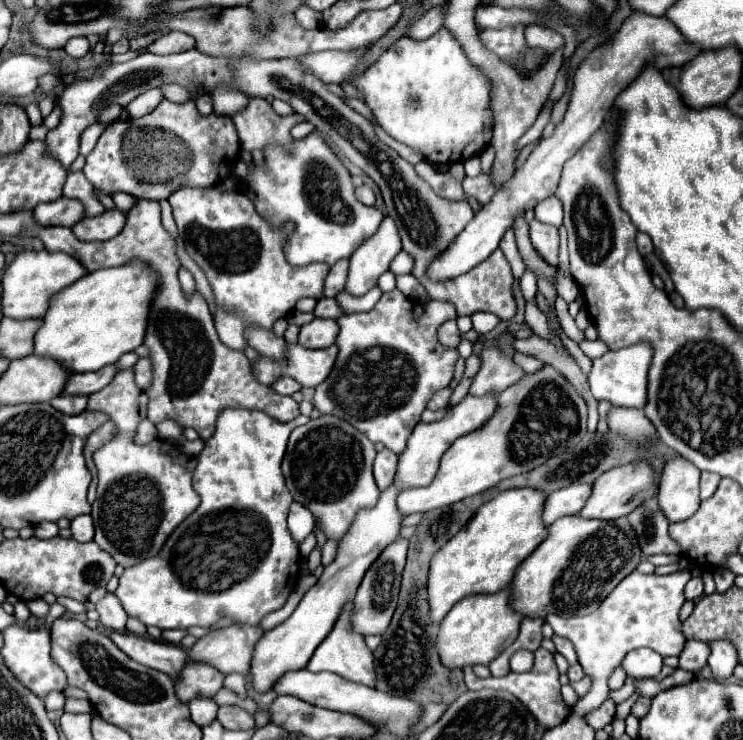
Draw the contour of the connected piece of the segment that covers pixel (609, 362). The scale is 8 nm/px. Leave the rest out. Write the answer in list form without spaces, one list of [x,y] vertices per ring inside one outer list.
[[[640,342],[628,348],[610,350],[604,356],[596,358],[590,372],[590,390],[596,400],[610,400],[614,406],[626,408],[644,408],[648,398],[648,370],[652,364],[654,350],[650,342]]]

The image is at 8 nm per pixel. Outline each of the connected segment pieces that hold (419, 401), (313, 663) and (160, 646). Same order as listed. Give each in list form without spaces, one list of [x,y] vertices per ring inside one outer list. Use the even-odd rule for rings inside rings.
[[[400,290],[382,294],[378,304],[370,312],[338,318],[338,360],[330,376],[320,386],[316,386],[314,406],[322,414],[332,414],[346,420],[362,434],[366,434],[372,442],[382,442],[388,450],[400,454],[402,450],[406,450],[410,432],[420,422],[420,414],[426,408],[426,400],[430,400],[430,396],[438,388],[448,386],[454,376],[454,362],[458,360],[458,352],[442,348],[436,338],[438,326],[450,318],[456,318],[456,308],[452,302],[430,300],[426,304],[416,304]]]
[[[346,602],[346,606],[342,608],[342,614],[338,616],[332,632],[324,638],[324,642],[316,648],[314,656],[310,658],[308,662],[308,670],[310,672],[322,672],[322,670],[328,670],[328,672],[334,672],[346,680],[352,680],[352,682],[358,682],[358,684],[366,684],[366,686],[374,686],[374,656],[372,656],[372,650],[366,646],[364,642],[364,636],[358,634],[352,626],[352,608],[354,604],[352,602]]]
[[[110,632],[110,640],[132,660],[136,660],[142,666],[166,672],[172,678],[178,678],[178,672],[186,664],[186,652],[180,646],[168,644],[168,642],[156,642],[138,634],[122,634],[122,632]]]

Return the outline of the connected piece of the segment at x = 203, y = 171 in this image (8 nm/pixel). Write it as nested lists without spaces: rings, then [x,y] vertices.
[[[162,100],[142,118],[112,122],[86,156],[84,176],[108,196],[126,192],[134,198],[164,200],[182,186],[212,188],[222,184],[232,174],[238,152],[240,140],[230,116],[202,116],[194,100],[184,104]]]

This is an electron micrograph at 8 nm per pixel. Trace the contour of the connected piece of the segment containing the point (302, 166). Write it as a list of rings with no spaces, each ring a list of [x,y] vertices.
[[[308,134],[296,140],[294,152],[270,148],[270,152],[264,152],[264,158],[264,168],[250,164],[250,176],[242,180],[240,192],[250,196],[258,212],[272,224],[294,222],[294,232],[286,242],[286,258],[290,264],[304,266],[310,262],[326,262],[332,266],[342,258],[350,258],[352,252],[380,228],[384,214],[354,198],[350,172],[320,136]]]

